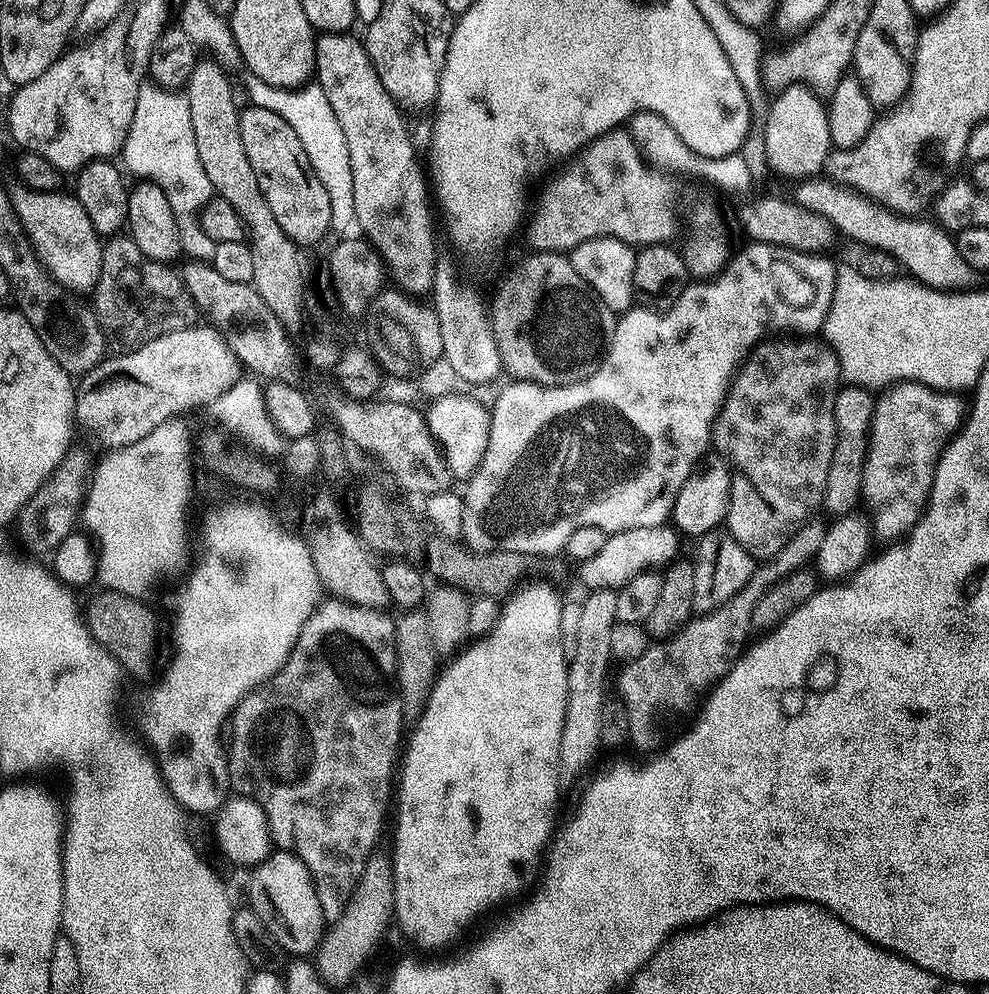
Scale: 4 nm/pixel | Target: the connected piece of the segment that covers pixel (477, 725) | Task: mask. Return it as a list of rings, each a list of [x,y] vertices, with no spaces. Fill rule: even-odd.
[[[528,582],[517,588],[503,601],[495,628],[469,643],[449,663],[453,664],[437,675],[436,685],[432,687],[424,713],[415,721],[413,728],[416,729],[408,740],[408,749],[404,748],[402,752],[404,777],[400,780],[400,809],[396,812],[396,852],[391,853],[396,903],[394,916],[398,924],[400,920],[405,938],[413,940],[420,948],[444,948],[447,944],[454,943],[475,922],[480,908],[496,908],[499,904],[514,899],[524,888],[524,876],[534,875],[536,867],[537,872],[541,867],[542,853],[554,832],[552,819],[556,816],[556,803],[560,800],[560,780],[562,781],[560,738],[561,726],[564,724],[565,696],[568,693],[568,660],[560,630],[564,604],[550,585],[540,583],[548,582]]]

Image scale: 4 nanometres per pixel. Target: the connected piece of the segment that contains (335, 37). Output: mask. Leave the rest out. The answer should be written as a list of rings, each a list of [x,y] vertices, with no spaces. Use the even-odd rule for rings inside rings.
[[[325,32],[317,35],[314,80],[319,84],[322,94],[326,94],[330,107],[342,126],[342,135],[346,137],[346,150],[350,153],[350,174],[354,177],[356,228],[364,231],[361,232],[363,239],[371,244],[381,261],[387,265],[387,275],[396,283],[393,285],[413,298],[424,298],[431,293],[438,267],[436,236],[432,233],[434,212],[430,207],[430,184],[426,179],[421,157],[420,160],[416,157],[416,148],[408,137],[408,128],[400,114],[401,105],[388,93],[386,86],[382,86],[382,78],[378,78],[378,70],[374,70],[374,62],[364,49],[363,39],[359,35],[352,35],[348,32]]]

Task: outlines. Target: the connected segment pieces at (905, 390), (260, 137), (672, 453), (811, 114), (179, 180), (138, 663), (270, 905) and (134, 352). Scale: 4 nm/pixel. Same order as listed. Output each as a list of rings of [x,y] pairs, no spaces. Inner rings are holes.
[[[896,382],[885,387],[875,397],[872,423],[866,437],[864,469],[860,475],[862,504],[863,507],[868,507],[866,516],[870,521],[871,535],[875,539],[877,536],[880,540],[888,540],[886,542],[903,541],[924,517],[936,477],[936,464],[966,419],[965,401],[963,404],[956,396],[959,395],[952,390],[927,388],[924,384],[915,382]]]
[[[255,106],[241,111],[240,134],[254,178],[258,178],[262,198],[270,202],[270,210],[274,210],[278,226],[282,226],[282,230],[286,230],[298,246],[318,243],[332,228],[330,196],[326,194],[322,182],[318,182],[318,174],[314,174],[314,166],[310,166],[306,150],[302,150],[302,142],[298,142],[298,134],[294,134],[288,123],[274,114],[274,110]]]
[[[755,242],[745,243],[745,248],[740,253],[733,255],[725,264],[723,270],[717,272],[715,276],[705,279],[703,282],[689,283],[688,287],[682,290],[682,294],[678,298],[678,302],[674,302],[670,307],[660,310],[653,310],[643,306],[633,306],[623,313],[616,321],[616,329],[612,335],[612,340],[608,343],[608,351],[604,353],[604,359],[600,361],[600,369],[590,378],[579,380],[573,384],[558,384],[549,386],[546,384],[533,384],[531,382],[523,382],[524,384],[516,384],[520,382],[508,382],[504,389],[500,392],[500,397],[496,400],[496,405],[491,405],[492,421],[490,422],[490,442],[486,446],[486,454],[482,458],[482,462],[478,466],[478,470],[472,476],[469,476],[466,481],[468,489],[462,492],[464,509],[462,510],[462,528],[460,530],[461,537],[466,538],[467,547],[474,552],[521,552],[522,554],[530,554],[534,556],[543,556],[545,558],[555,557],[557,554],[563,553],[566,546],[566,538],[570,538],[570,534],[574,534],[574,530],[578,530],[582,526],[600,526],[602,531],[606,533],[615,533],[626,530],[634,530],[635,527],[658,527],[667,525],[672,515],[672,507],[678,498],[678,490],[682,490],[682,486],[686,482],[686,478],[690,478],[690,474],[698,467],[705,459],[706,453],[709,451],[712,444],[712,423],[716,421],[716,415],[720,412],[721,406],[724,404],[724,399],[728,393],[728,388],[732,385],[732,378],[736,374],[737,368],[743,364],[744,359],[748,357],[749,352],[756,347],[757,344],[775,337],[777,334],[791,334],[796,338],[812,338],[817,335],[824,327],[824,319],[830,310],[830,302],[834,298],[834,282],[836,281],[835,263],[831,264],[828,261],[827,255],[821,254],[811,256],[805,252],[795,252],[789,248],[781,248],[780,246],[772,246],[770,244],[758,244]]]
[[[791,84],[775,93],[763,121],[766,162],[773,173],[777,172],[784,180],[807,182],[824,172],[824,163],[828,161],[833,147],[828,109],[821,97],[805,84]]]
[[[151,82],[141,87],[138,106],[134,106],[134,122],[130,122],[122,149],[123,156],[123,167],[129,173],[132,171],[141,181],[162,186],[162,194],[166,194],[177,218],[193,217],[214,195],[210,178],[206,178],[206,170],[202,170],[198,158],[198,146],[194,146],[190,102],[183,91],[167,90]]]
[[[97,591],[97,596],[86,604],[86,623],[92,631],[92,637],[97,640],[119,663],[125,673],[133,672],[136,676],[148,676],[156,664],[156,616],[149,605],[143,600],[135,600],[126,594]]]
[[[276,850],[263,862],[255,865],[251,872],[247,903],[258,914],[258,918],[266,922],[270,934],[278,938],[285,953],[296,958],[315,953],[324,939],[326,921],[318,902],[318,890],[314,890],[310,870],[306,870],[304,863],[292,852]]]
[[[189,326],[164,333],[139,347],[121,351],[121,356],[109,355],[94,365],[89,372],[79,377],[75,419],[79,423],[81,420],[88,428],[96,428],[97,434],[108,446],[119,446],[136,442],[138,438],[146,438],[150,430],[167,425],[173,418],[183,417],[183,412],[188,412],[191,408],[215,405],[220,396],[241,379],[242,365],[220,329],[203,327]]]

